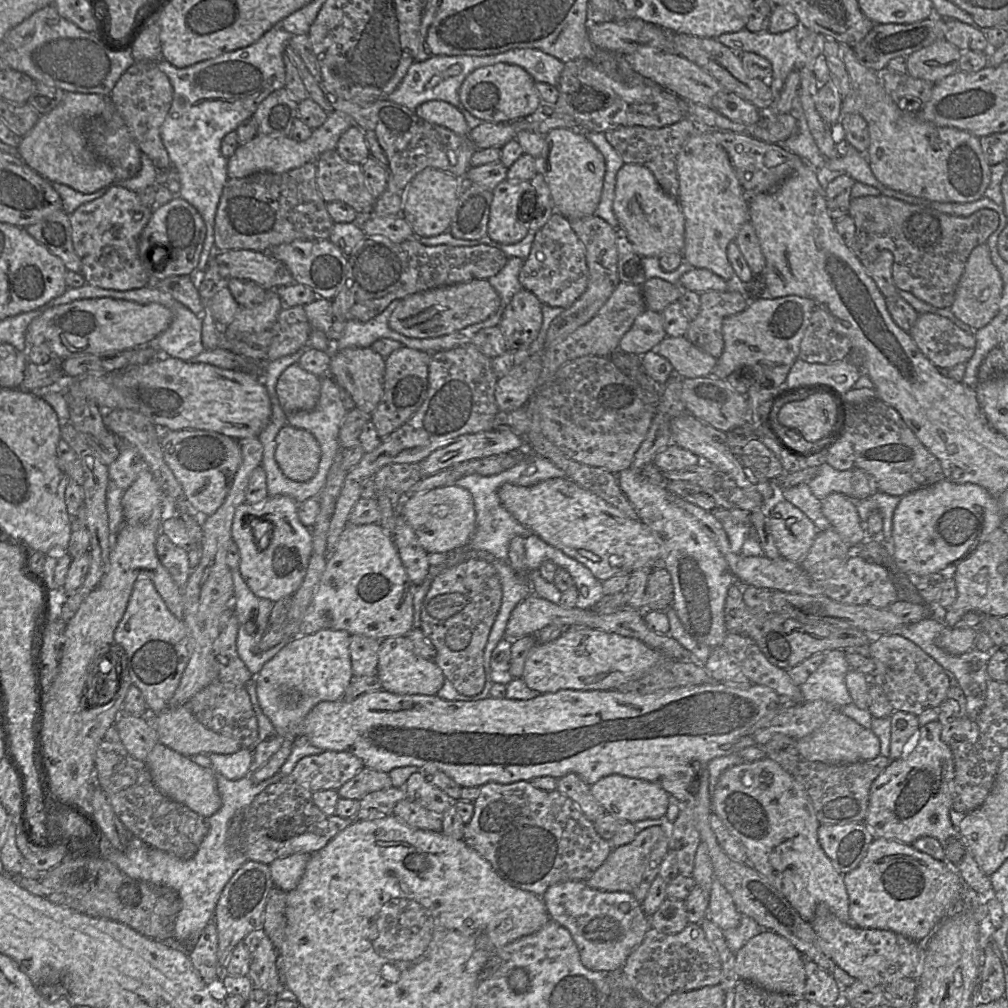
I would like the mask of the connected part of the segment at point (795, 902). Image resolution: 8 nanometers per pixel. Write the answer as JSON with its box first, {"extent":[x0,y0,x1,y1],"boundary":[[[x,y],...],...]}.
{"extent":[711,757,851,924],"boundary":[[[765,757],[725,770],[712,794],[711,810],[742,844],[747,863],[788,899],[803,920],[811,922],[817,906],[825,904],[841,922],[851,924],[844,875],[836,870],[819,843],[818,829],[821,824],[812,802],[803,786],[780,764]]]}

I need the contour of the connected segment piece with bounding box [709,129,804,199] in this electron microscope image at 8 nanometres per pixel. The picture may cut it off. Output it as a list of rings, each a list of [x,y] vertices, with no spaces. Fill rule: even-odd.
[[[710,129],[709,131],[711,132],[711,139],[727,152],[748,199],[760,193],[774,192],[804,163],[799,156],[776,143],[768,143],[749,134],[732,132],[731,130]]]

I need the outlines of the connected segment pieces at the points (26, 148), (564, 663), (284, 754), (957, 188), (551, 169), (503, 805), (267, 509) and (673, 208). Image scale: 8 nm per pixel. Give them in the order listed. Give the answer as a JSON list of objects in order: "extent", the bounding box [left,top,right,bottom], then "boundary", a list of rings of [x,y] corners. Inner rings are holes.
[{"extent":[17,92,115,194],"boundary":[[[65,92],[60,103],[49,113],[41,115],[35,126],[22,137],[17,147],[20,159],[48,182],[67,185],[83,194],[113,184],[115,172],[112,166],[96,157],[83,142],[89,120],[104,111],[106,99],[99,94]]]},{"extent":[521,628,660,694],"boundary":[[[565,628],[557,639],[532,647],[521,679],[539,694],[563,689],[616,690],[620,685],[645,675],[660,657],[659,652],[635,638],[592,628]]]},{"extent":[251,629,353,783],"boundary":[[[321,629],[299,635],[287,644],[255,676],[256,694],[263,713],[283,738],[280,749],[258,770],[251,773],[255,783],[271,778],[288,759],[294,742],[301,735],[301,723],[311,709],[322,701],[340,700],[353,680],[350,646],[351,635],[344,630]]]},{"extent":[840,44,991,203],"boundary":[[[841,44],[840,57],[851,80],[850,91],[842,102],[840,117],[856,113],[867,121],[870,145],[863,155],[879,182],[889,189],[941,203],[967,203],[985,196],[991,180],[991,166],[983,154],[980,138],[955,127],[942,127],[929,122],[922,117],[921,111],[908,112],[899,109],[883,86],[882,77],[879,75],[881,70],[875,71],[861,64],[854,48],[847,44]]]},{"extent":[538,128,605,219],"boundary":[[[567,128],[550,130],[544,136],[545,146],[538,158],[539,169],[545,176],[555,211],[568,219],[595,214],[603,189],[605,159],[584,132]]]},{"extent":[463,781,613,897],"boundary":[[[530,781],[487,783],[480,787],[473,806],[473,816],[464,827],[463,841],[488,861],[496,874],[510,886],[539,897],[557,883],[587,880],[613,850],[570,798],[556,790],[538,789]]]},{"extent":[231,495,312,603],"boundary":[[[279,495],[267,497],[263,502],[255,505],[244,502],[236,508],[233,517],[231,534],[232,540],[235,541],[239,549],[240,563],[238,569],[240,574],[256,596],[269,599],[273,603],[282,598],[290,598],[299,589],[312,553],[311,528],[301,523],[298,518],[297,507],[298,503],[294,499],[286,495]],[[254,520],[269,521],[272,525],[269,544],[265,549],[260,549],[254,538],[252,529]]]},{"extent":[614,163,685,257],"boundary":[[[625,163],[617,173],[614,213],[622,230],[635,251],[642,257],[658,257],[670,253],[683,252],[685,245],[685,217],[677,198],[670,196],[658,183],[653,173],[645,166],[634,163]]]}]

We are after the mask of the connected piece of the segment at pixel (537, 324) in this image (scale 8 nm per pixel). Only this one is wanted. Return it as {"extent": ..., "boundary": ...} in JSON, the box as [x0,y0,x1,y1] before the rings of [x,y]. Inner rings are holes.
{"extent":[498,289,543,351],"boundary":[[[527,289],[517,292],[506,306],[498,327],[510,351],[528,349],[542,325],[543,303]]]}

